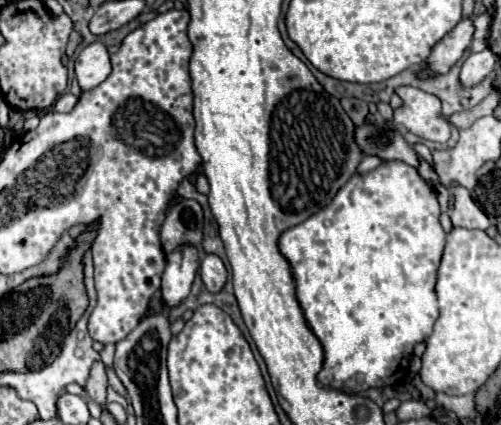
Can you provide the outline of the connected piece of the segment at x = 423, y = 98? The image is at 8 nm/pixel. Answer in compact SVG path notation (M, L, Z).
M398 87L396 93L404 99L404 105L394 111L398 123L410 133L430 141L446 143L450 139L450 125L438 117L438 99L414 87Z

